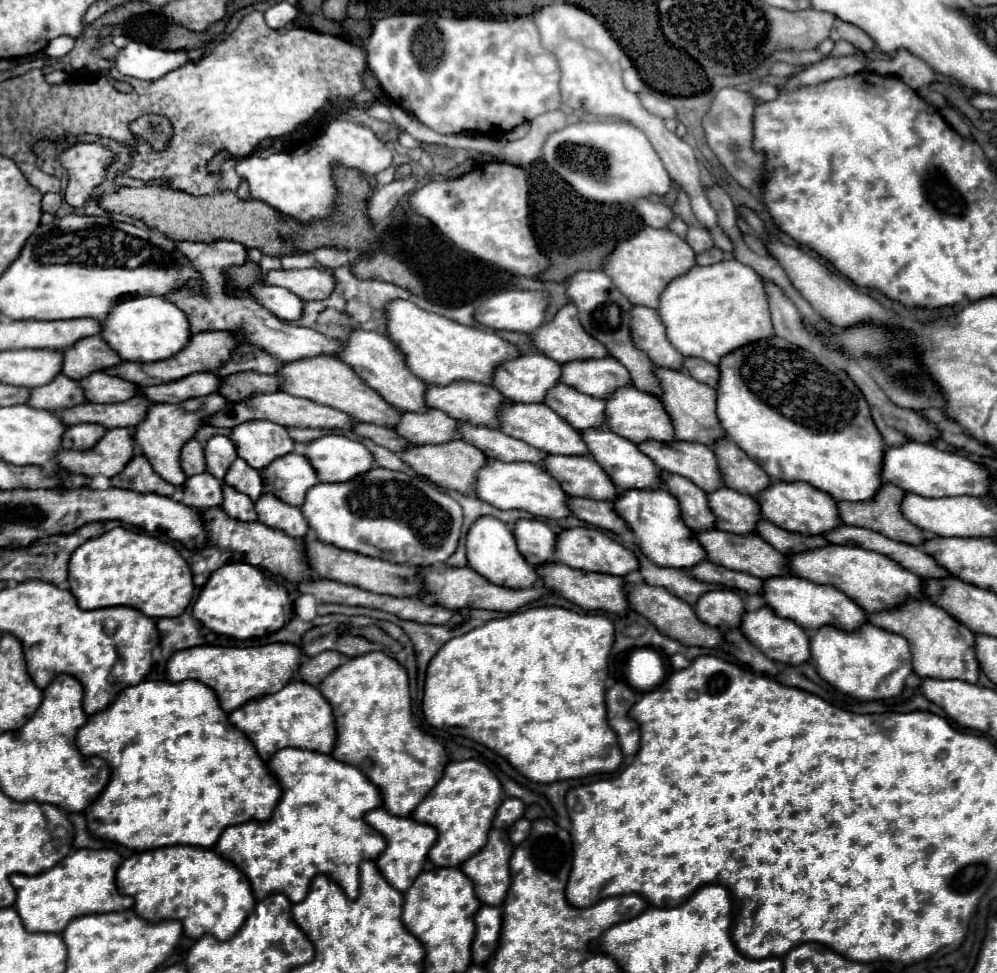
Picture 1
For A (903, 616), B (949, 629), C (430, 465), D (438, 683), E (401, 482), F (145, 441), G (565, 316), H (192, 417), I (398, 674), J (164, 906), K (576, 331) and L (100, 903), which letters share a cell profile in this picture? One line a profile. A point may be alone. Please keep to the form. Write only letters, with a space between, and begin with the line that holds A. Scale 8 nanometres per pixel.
A B
C
D
E
F H
G K
I
J
L

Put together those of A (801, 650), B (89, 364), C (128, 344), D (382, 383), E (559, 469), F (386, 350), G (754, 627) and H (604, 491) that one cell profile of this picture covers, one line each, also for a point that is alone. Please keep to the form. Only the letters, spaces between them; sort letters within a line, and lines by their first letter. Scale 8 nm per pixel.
A G
B
C
D F
E H

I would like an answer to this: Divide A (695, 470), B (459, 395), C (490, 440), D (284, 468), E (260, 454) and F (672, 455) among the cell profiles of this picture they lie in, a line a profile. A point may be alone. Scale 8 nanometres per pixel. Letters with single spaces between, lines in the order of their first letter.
A F
B
C
D
E

